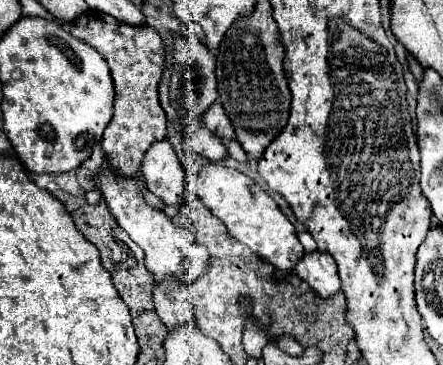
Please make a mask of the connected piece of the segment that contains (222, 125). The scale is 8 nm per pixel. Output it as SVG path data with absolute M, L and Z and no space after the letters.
M215 103L215 107L211 107L211 111L207 111L207 115L203 115L203 125L221 139L235 139L235 131L233 131L231 121L225 115L221 103Z

